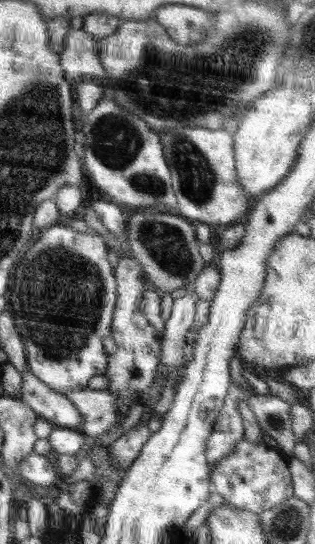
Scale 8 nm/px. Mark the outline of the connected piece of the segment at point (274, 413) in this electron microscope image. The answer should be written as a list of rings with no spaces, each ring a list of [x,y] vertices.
[[[255,394],[247,401],[263,432],[278,442],[281,451],[291,457],[296,444],[296,436],[292,431],[292,406],[280,397],[271,394]]]

